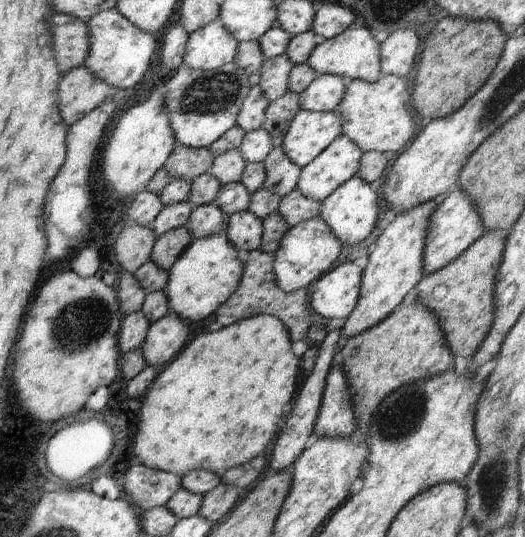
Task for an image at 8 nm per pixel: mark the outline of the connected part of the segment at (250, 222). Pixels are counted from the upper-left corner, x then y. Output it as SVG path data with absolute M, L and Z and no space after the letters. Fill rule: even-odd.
M247 210L230 215L224 233L238 251L249 252L261 246L262 232L262 220Z

